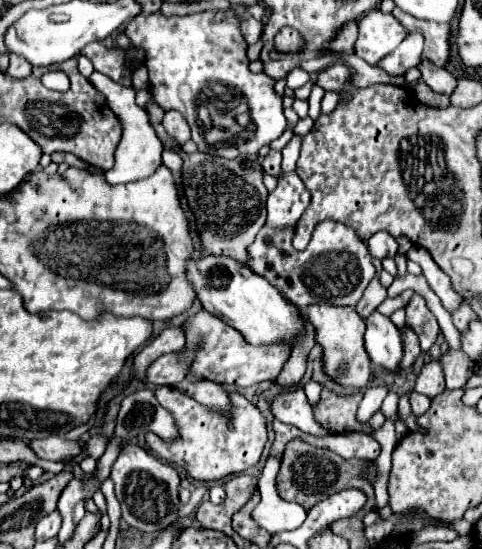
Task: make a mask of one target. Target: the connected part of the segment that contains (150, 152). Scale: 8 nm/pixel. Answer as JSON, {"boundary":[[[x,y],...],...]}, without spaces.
{"boundary":[[[94,71],[88,81],[106,97],[108,105],[110,105],[112,111],[118,115],[118,119],[122,121],[122,129],[124,129],[122,141],[120,141],[120,145],[118,145],[118,149],[116,149],[116,165],[114,165],[112,169],[108,169],[108,171],[102,173],[104,179],[106,179],[110,185],[120,185],[120,183],[128,183],[128,181],[132,181],[132,179],[142,179],[142,177],[152,175],[152,173],[156,171],[156,167],[162,165],[162,157],[160,157],[160,155],[162,155],[164,147],[162,147],[162,141],[158,139],[154,127],[150,125],[148,113],[134,103],[136,91],[130,89],[130,87],[124,87],[124,85],[114,83],[112,79],[108,79],[106,75],[102,75],[102,73],[98,73],[98,71]]]}

